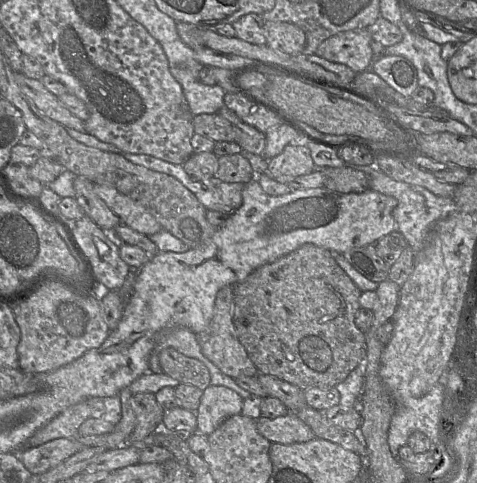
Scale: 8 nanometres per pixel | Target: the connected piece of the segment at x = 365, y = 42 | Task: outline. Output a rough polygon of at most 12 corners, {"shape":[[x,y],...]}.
{"shape":[[367,29],[340,32],[315,54],[355,74],[373,60]]}

